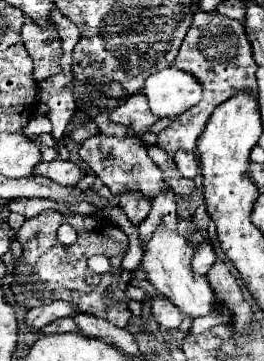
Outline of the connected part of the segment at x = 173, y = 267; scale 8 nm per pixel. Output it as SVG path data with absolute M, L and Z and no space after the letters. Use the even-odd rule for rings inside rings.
M159 226L159 228L155 228L151 240L145 242L141 268L143 268L145 276L147 276L147 280L165 298L169 298L183 314L187 314L191 318L197 318L197 316L205 316L205 314L215 310L215 306L213 306L215 296L213 296L213 290L211 290L207 278L193 272L191 260L193 260L193 246L187 242L187 238L183 238L175 230Z

